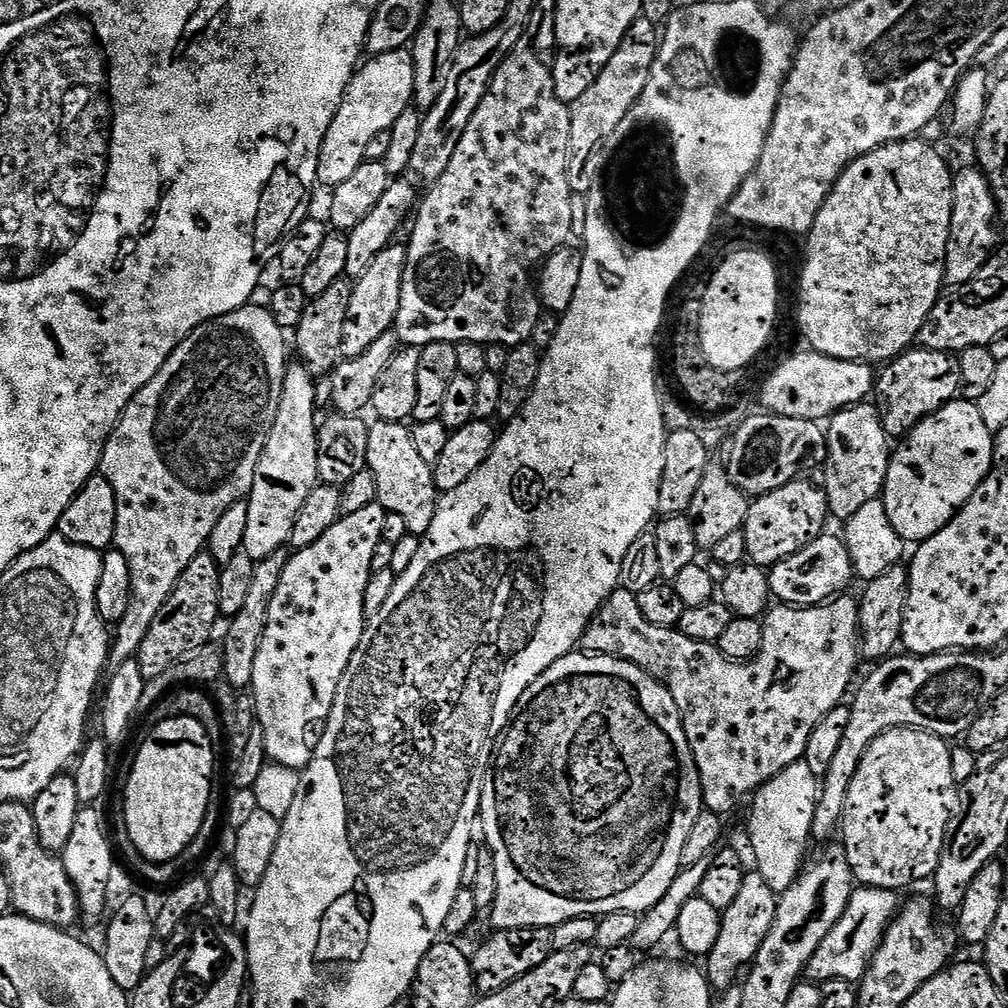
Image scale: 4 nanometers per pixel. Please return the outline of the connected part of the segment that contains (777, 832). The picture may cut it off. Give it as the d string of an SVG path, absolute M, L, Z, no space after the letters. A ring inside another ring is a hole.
M801 762L791 764L773 780L767 780L760 791L751 797L748 840L756 855L756 868L765 886L775 894L782 894L795 882L805 863L804 851L812 836L812 823L816 820L816 795L820 792L816 784L819 784L817 776L810 770L810 766Z

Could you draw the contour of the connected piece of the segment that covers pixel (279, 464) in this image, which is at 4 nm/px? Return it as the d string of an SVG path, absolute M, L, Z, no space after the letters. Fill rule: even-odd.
M289 363L284 372L284 393L280 399L276 421L262 450L262 458L254 474L254 486L246 498L248 517L245 521L246 534L242 552L257 562L273 556L291 541L294 522L320 478L316 384L312 379L314 373L307 364Z

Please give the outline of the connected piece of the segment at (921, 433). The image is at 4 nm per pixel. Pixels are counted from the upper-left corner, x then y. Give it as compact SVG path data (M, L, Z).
M963 398L952 400L934 415L927 416L899 441L900 449L891 453L888 462L888 477L884 483L882 499L890 518L890 526L894 526L901 540L928 540L956 517L956 513L972 497L974 490L978 490L992 469L993 443L994 433L986 426L986 422L982 422L979 403Z

